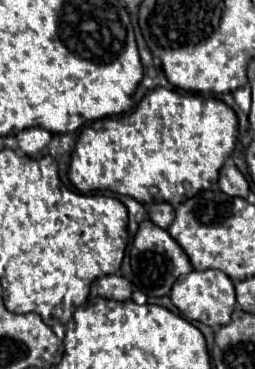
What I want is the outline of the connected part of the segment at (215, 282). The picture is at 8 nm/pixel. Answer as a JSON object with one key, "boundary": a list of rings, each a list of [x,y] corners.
{"boundary":[[[217,269],[191,271],[177,279],[177,283],[171,289],[171,301],[185,319],[201,321],[209,327],[221,327],[231,321],[231,313],[235,309],[235,289],[231,279],[223,271]]]}

